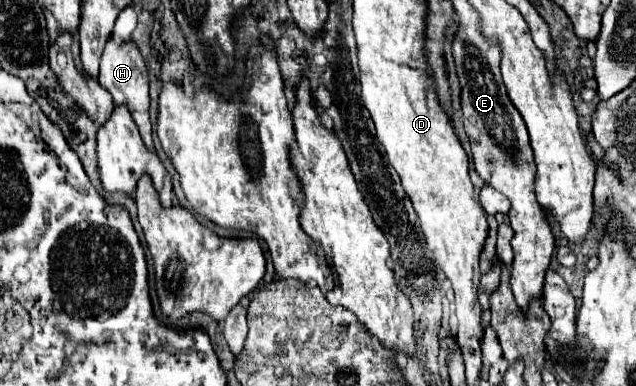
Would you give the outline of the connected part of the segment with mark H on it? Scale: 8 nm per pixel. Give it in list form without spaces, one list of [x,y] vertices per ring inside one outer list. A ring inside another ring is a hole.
[[[113,40],[107,42],[103,56],[101,56],[101,72],[99,72],[99,84],[113,96],[115,104],[125,104],[141,132],[141,138],[145,146],[153,152],[153,140],[151,140],[151,120],[149,120],[149,82],[147,82],[147,68],[143,64],[141,52],[133,42],[127,44],[115,44]]]

